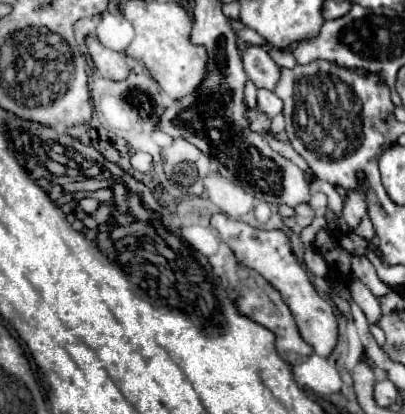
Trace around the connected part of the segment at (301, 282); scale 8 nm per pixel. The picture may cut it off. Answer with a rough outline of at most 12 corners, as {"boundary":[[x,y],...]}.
{"boundary":[[222,213],[212,227],[282,295],[302,339],[328,357],[334,307],[316,293],[284,231]]}

